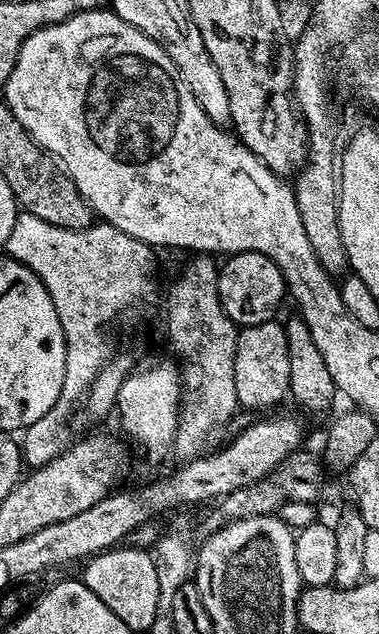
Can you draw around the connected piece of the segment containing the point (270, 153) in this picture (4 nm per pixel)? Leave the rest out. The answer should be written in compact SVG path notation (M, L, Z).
M278 50L278 70L274 70L274 66L270 66L270 70L262 70L262 66L258 66L258 70L246 70L246 74L238 74L238 70L234 68L235 66L230 66L230 62L226 62L226 78L234 78L234 83L238 84L236 90L227 92L232 130L238 133L237 141L248 147L271 173L279 176L297 175L306 165L308 153L306 154L306 126L302 123L297 108L294 107L296 63L293 50L289 54L286 54L286 50Z

